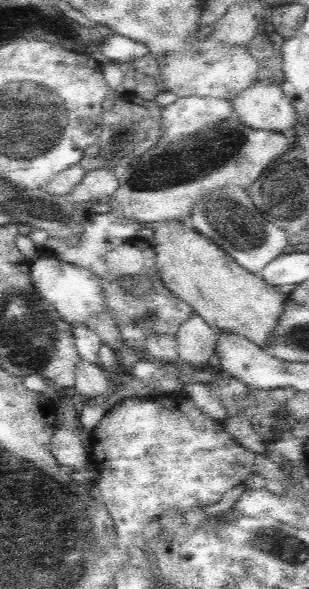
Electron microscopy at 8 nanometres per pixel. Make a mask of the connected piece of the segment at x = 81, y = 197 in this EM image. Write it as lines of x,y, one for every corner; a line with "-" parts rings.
94,169
88,171
82,179
82,183
70,191
70,201
76,203
76,207
84,207
84,203
96,203
98,199
108,199
118,187
118,177
114,169

